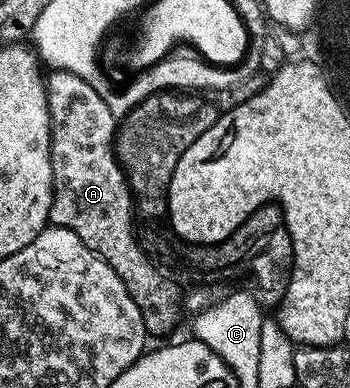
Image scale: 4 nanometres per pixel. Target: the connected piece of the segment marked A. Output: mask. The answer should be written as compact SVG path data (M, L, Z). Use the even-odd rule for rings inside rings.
M58 70L46 73L47 105L51 115L51 170L53 174L53 198L51 199L50 223L57 228L73 230L89 250L93 250L106 264L113 266L117 278L125 284L125 290L137 302L141 310L141 318L145 322L148 333L152 337L163 336L175 328L181 312L181 292L179 288L166 276L159 272L155 264L150 264L148 253L144 252L136 240L136 229L131 228L131 214L133 215L133 197L131 188L127 184L127 177L115 158L115 129L117 116L105 106L101 94L85 82L85 78L77 78L77 74L69 74Z

